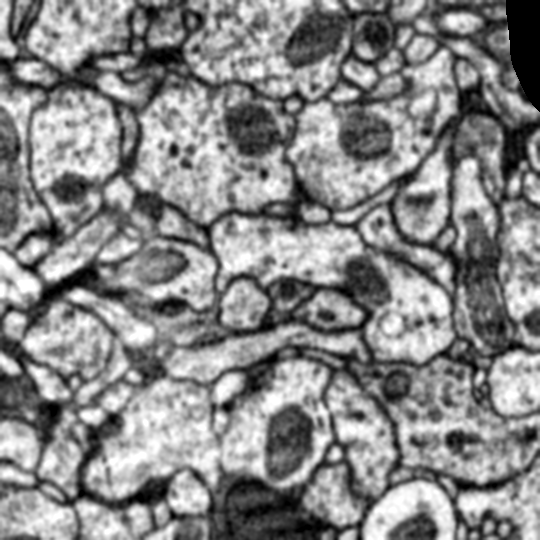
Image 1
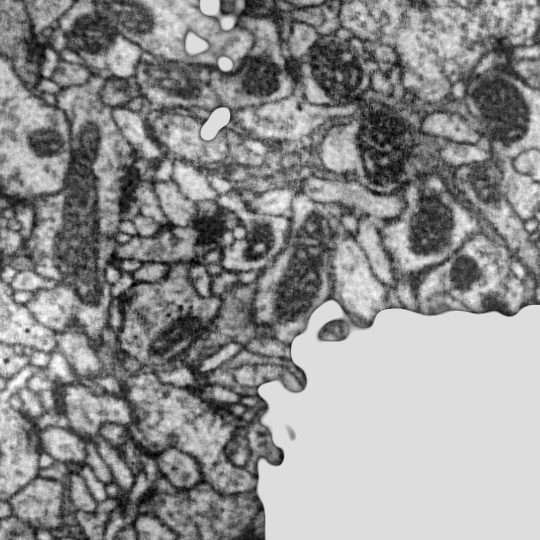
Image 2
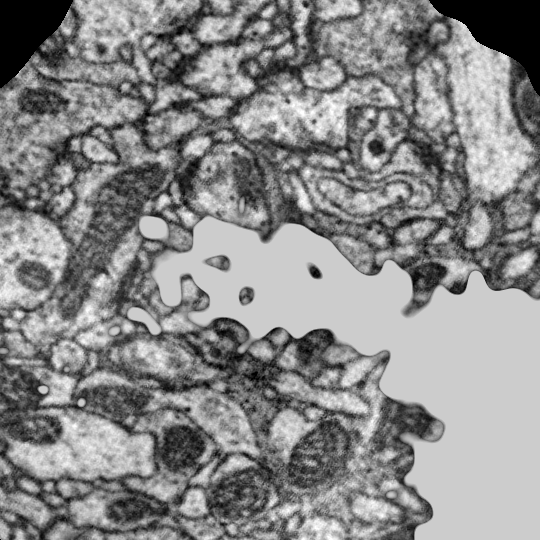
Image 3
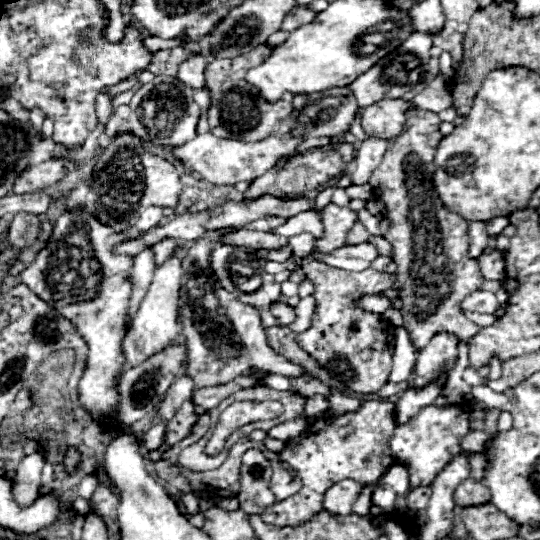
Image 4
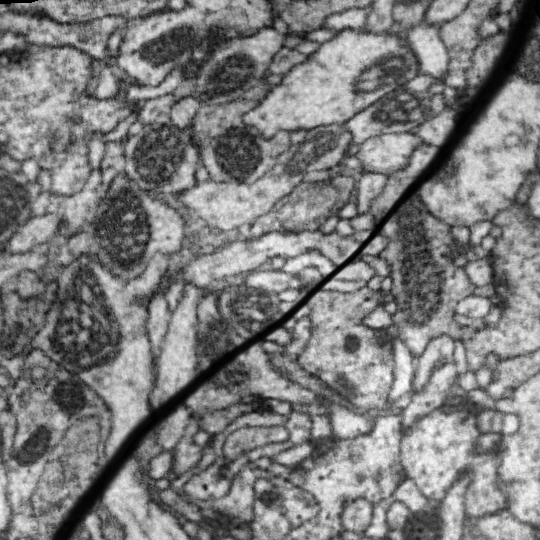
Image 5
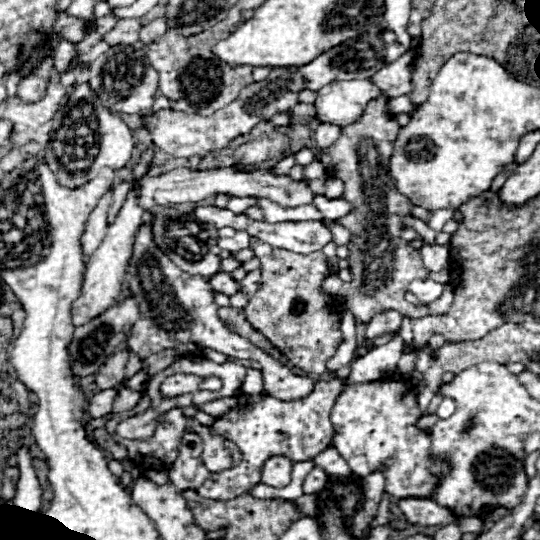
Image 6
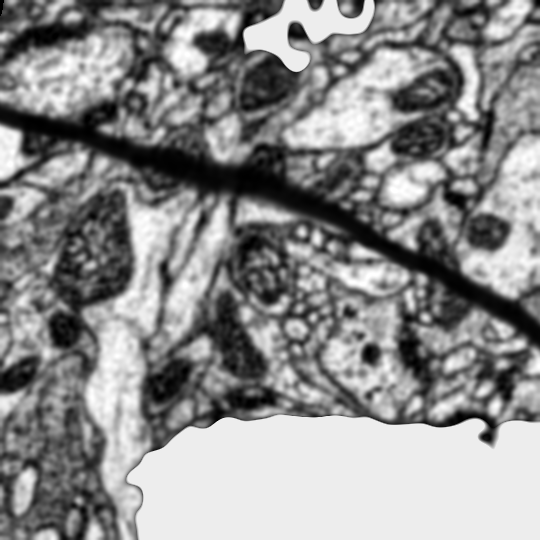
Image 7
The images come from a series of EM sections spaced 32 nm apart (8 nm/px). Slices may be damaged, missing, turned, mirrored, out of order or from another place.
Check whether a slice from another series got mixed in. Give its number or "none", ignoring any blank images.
1

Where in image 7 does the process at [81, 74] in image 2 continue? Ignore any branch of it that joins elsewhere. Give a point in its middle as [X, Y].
[464, 161]

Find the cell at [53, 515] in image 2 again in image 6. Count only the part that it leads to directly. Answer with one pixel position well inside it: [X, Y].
[422, 512]

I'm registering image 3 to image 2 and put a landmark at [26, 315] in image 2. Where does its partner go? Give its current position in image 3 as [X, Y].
[112, 119]

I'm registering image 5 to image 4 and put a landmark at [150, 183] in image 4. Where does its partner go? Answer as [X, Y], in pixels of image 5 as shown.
[153, 232]

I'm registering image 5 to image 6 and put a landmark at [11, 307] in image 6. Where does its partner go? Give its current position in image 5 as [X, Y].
[92, 409]

